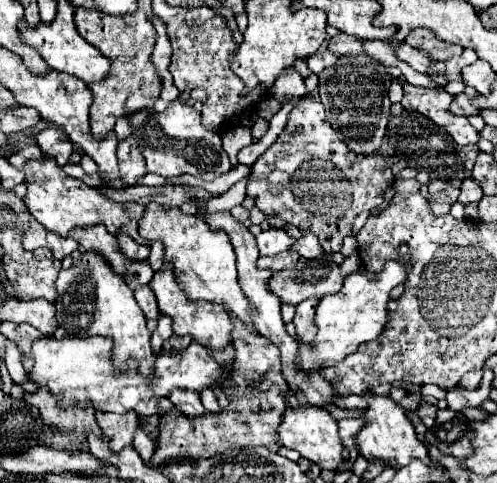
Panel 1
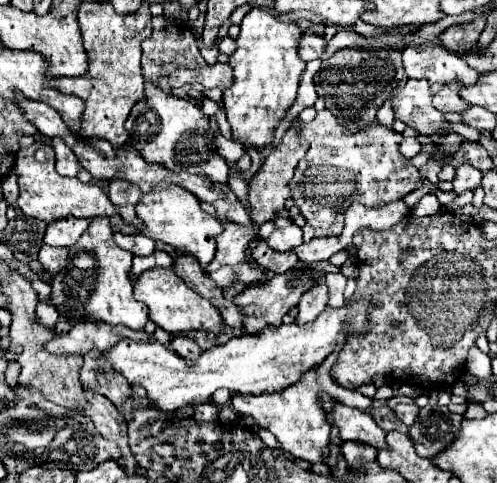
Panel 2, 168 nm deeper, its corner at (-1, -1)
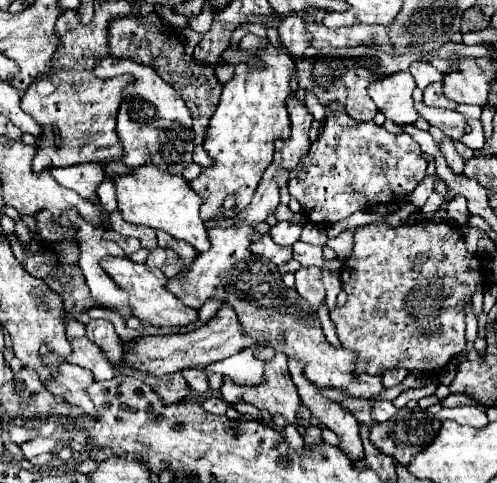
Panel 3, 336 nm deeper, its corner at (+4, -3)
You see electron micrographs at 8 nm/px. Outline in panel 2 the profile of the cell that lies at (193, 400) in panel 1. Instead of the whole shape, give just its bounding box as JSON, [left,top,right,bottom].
[194,402,218,422]

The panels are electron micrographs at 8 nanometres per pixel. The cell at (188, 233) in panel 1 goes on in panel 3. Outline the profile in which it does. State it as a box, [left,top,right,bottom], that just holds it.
[111,162,209,252]

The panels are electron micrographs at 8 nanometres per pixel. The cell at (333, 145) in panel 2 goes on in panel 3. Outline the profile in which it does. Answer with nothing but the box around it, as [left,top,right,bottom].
[289,114,427,226]

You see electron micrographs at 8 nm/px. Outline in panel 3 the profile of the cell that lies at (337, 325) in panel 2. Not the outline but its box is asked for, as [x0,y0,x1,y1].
[209,348,263,384]

